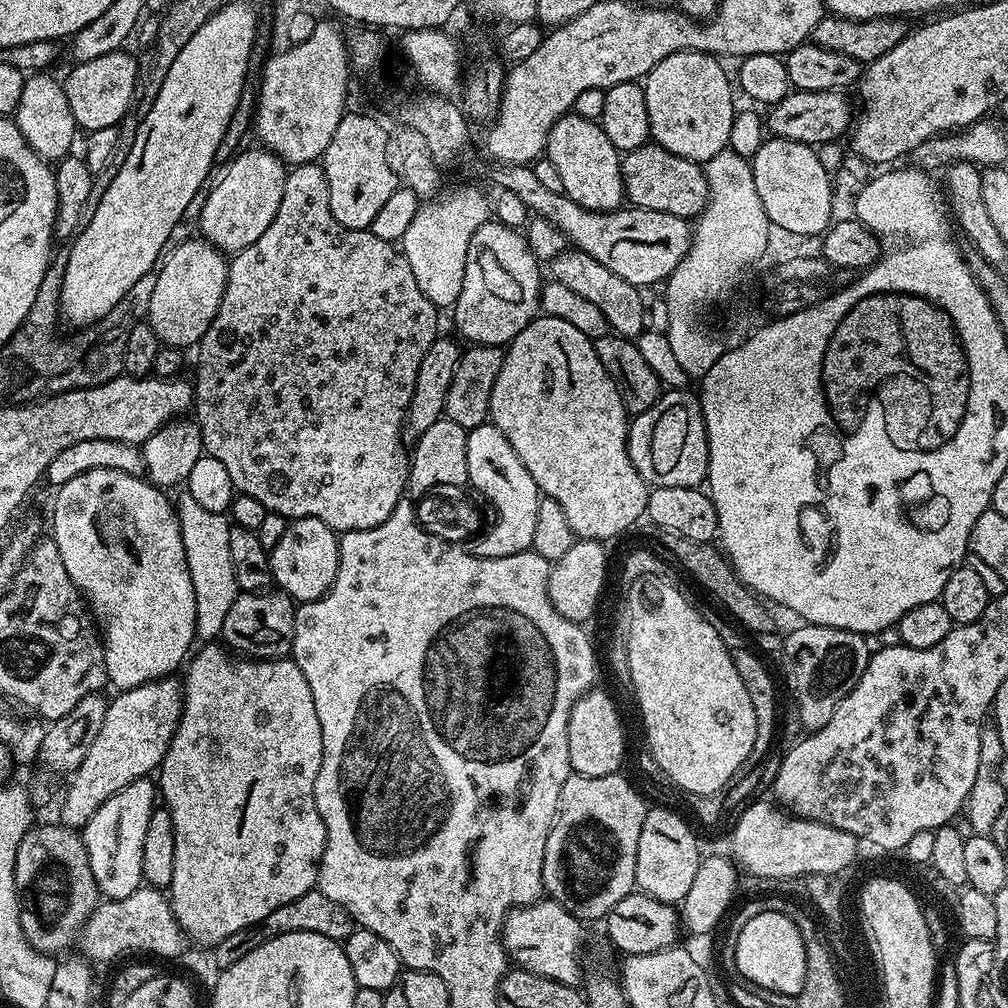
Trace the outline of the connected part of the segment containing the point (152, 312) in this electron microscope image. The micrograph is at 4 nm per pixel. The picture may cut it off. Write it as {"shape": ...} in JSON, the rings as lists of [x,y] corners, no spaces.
{"shape":[[[203,238],[180,240],[177,245],[163,257],[155,273],[156,281],[148,296],[146,324],[161,345],[188,350],[191,344],[192,347],[199,345],[206,330],[210,330],[210,322],[214,322],[214,314],[218,314],[229,261],[225,253]]]}

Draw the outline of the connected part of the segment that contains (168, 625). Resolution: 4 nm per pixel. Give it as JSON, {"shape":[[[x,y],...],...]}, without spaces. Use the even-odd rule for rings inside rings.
{"shape":[[[121,472],[78,474],[78,478],[70,478],[70,482],[55,489],[54,495],[50,539],[62,554],[66,574],[70,574],[91,615],[102,625],[108,684],[123,690],[171,677],[175,673],[172,671],[189,659],[192,640],[197,639],[194,584],[190,582],[186,546],[182,546],[173,501],[168,501],[164,497],[167,495],[147,479]]]}

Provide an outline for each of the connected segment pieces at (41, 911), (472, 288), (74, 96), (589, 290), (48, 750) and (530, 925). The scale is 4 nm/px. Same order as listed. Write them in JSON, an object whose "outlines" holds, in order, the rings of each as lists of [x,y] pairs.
{"outlines":[[[[37,823],[29,828],[28,833],[22,838],[22,846],[18,846],[16,855],[16,891],[20,894],[22,934],[34,950],[45,954],[64,952],[71,944],[73,947],[77,943],[84,923],[102,900],[98,886],[90,874],[90,862],[83,835],[79,831],[65,828],[63,823],[55,823]]],[[[495,218],[474,232],[470,250],[466,250],[466,275],[462,278],[462,294],[451,309],[456,328],[469,345],[507,346],[540,312],[540,265],[527,239],[517,229],[507,228]]],[[[128,50],[102,54],[102,58],[90,58],[90,62],[72,66],[68,77],[63,77],[62,83],[66,102],[70,102],[70,114],[74,114],[77,129],[89,134],[102,130],[103,127],[117,127],[128,114],[128,108],[136,93],[136,60]]],[[[563,250],[550,260],[552,265],[551,279],[562,282],[569,290],[582,294],[589,302],[594,302],[602,314],[606,314],[609,329],[615,335],[629,338],[639,337],[639,332],[644,328],[644,300],[640,297],[641,289],[635,284],[626,282],[626,278],[618,278],[611,270],[606,270],[590,254],[579,250]]],[[[92,692],[70,714],[62,714],[62,718],[51,721],[47,725],[48,729],[44,732],[44,737],[40,740],[40,749],[37,750],[36,756],[40,759],[40,768],[42,772],[36,772],[32,776],[32,784],[28,788],[28,798],[32,801],[37,809],[44,808],[52,800],[52,787],[55,786],[56,776],[67,777],[69,774],[76,772],[86,758],[86,750],[94,743],[94,738],[98,738],[98,730],[102,730],[102,722],[106,718],[109,697],[100,692]]],[[[541,898],[534,904],[528,904],[525,908],[513,908],[508,913],[502,929],[504,951],[508,953],[509,961],[517,969],[545,976],[554,982],[576,986],[582,980],[582,968],[580,972],[580,943],[584,940],[584,932],[580,928],[583,928],[581,921],[571,916],[561,904],[554,902],[551,898]]]]}

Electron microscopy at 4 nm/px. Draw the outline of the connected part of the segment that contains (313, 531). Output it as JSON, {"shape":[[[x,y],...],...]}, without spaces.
{"shape":[[[304,518],[293,520],[278,540],[278,544],[269,551],[270,571],[275,585],[297,603],[314,601],[328,592],[329,586],[337,574],[337,562],[340,557],[339,539],[337,533],[328,528],[320,519]]]}

